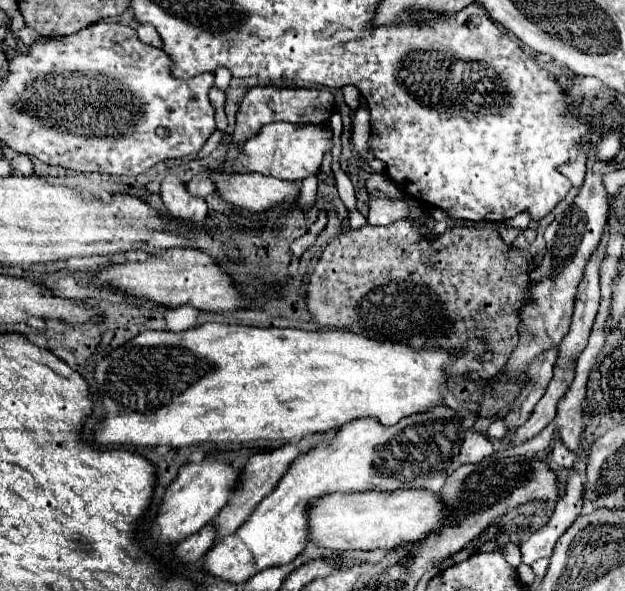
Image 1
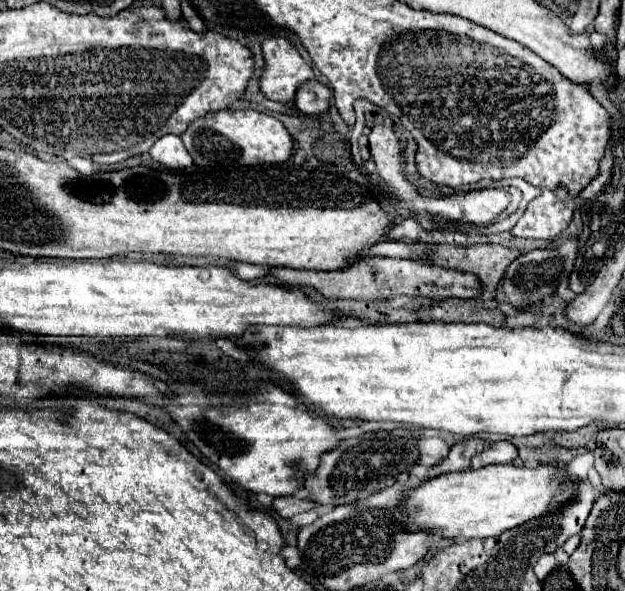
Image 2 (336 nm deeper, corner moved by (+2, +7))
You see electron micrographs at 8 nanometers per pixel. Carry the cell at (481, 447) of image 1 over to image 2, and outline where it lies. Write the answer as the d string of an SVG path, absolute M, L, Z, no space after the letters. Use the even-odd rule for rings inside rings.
M493 442L483 452L471 458L471 468L483 468L487 464L507 464L517 458L517 448L511 442Z

